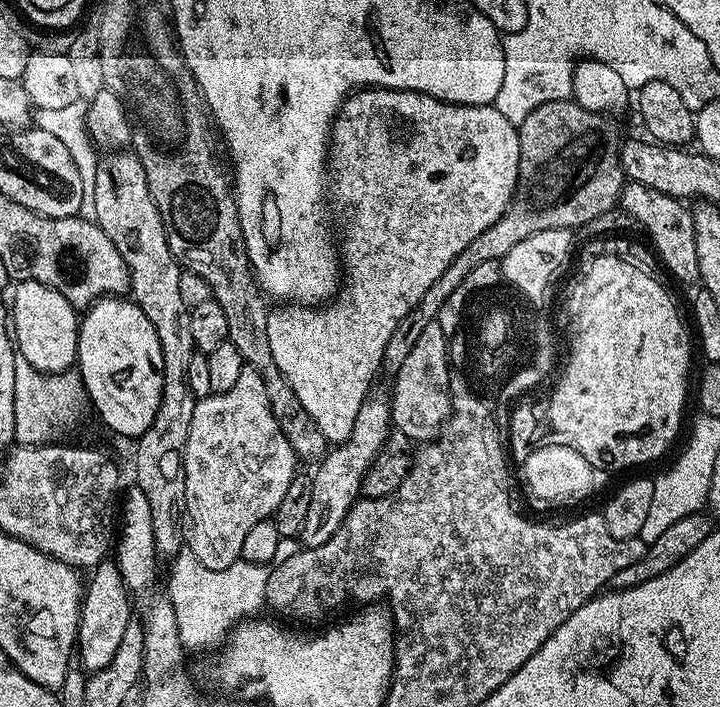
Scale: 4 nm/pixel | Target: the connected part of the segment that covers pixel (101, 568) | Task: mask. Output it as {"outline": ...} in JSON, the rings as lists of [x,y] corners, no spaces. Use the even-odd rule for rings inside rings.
{"outline":[[[105,558],[99,565],[91,569],[90,575],[87,577],[86,587],[82,592],[80,602],[80,625],[76,631],[75,651],[78,653],[85,673],[91,674],[102,670],[110,664],[110,658],[114,658],[114,654],[118,650],[118,645],[122,643],[122,637],[126,626],[133,623],[134,620],[134,600],[130,595],[126,582],[123,581],[122,574],[119,573],[119,566],[116,565],[115,559]]]}

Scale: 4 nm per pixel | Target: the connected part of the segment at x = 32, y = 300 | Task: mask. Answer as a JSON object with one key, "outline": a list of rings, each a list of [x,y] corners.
{"outline":[[[21,280],[10,303],[10,332],[19,356],[39,372],[66,372],[75,365],[81,317],[58,290],[42,282]]]}

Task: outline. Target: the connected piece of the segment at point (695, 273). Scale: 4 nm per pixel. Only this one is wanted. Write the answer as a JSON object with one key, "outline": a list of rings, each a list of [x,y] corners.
{"outline":[[[628,182],[620,191],[618,204],[621,209],[624,207],[624,212],[630,219],[637,220],[648,231],[647,239],[663,267],[665,264],[680,280],[695,281],[699,277],[698,242],[694,242],[694,218],[685,201],[676,200],[670,194],[662,194],[662,190],[650,190],[650,186]]]}

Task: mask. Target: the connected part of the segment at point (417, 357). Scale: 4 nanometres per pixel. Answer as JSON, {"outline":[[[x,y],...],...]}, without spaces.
{"outline":[[[431,324],[422,330],[418,343],[414,350],[406,357],[406,362],[396,373],[392,384],[392,396],[390,392],[390,403],[392,405],[392,426],[395,431],[406,434],[413,442],[427,442],[435,440],[440,429],[444,427],[445,420],[452,415],[452,391],[450,390],[450,378],[453,376],[453,369],[448,359],[449,337],[442,334],[442,326]]]}

